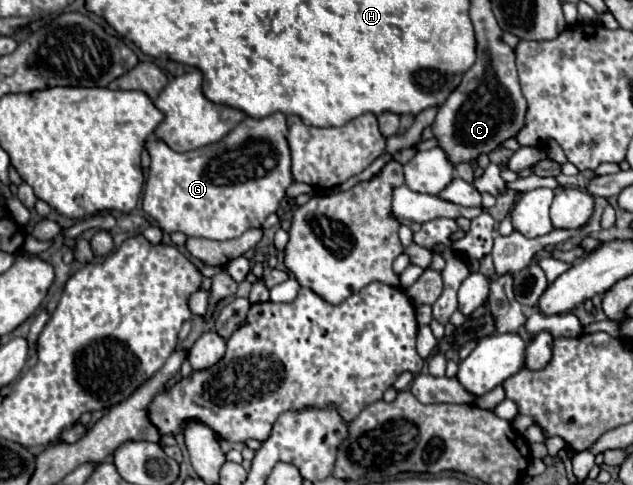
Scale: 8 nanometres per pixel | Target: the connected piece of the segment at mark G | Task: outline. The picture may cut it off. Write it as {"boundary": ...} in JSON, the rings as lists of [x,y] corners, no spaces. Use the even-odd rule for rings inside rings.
{"boundary":[[[282,112],[266,118],[246,118],[240,126],[220,142],[190,152],[174,152],[168,144],[158,138],[146,140],[152,164],[148,170],[144,210],[160,224],[166,232],[184,232],[186,236],[204,236],[212,240],[230,240],[242,236],[246,230],[260,228],[262,222],[278,210],[284,190],[292,184],[290,174],[290,150],[286,142],[286,116]]]}

